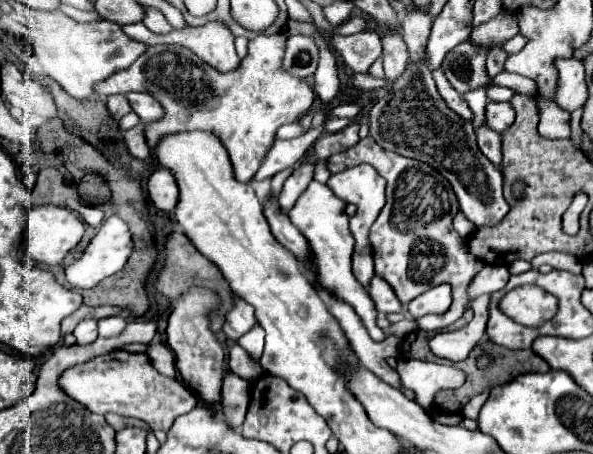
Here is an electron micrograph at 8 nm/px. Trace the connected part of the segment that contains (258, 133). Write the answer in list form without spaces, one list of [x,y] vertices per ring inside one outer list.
[[[283,32],[273,34],[273,36],[259,34],[257,38],[249,41],[251,44],[249,44],[247,56],[241,60],[239,68],[233,72],[219,72],[213,66],[205,64],[189,48],[183,48],[177,44],[175,46],[149,46],[125,72],[117,72],[117,76],[111,76],[109,80],[103,80],[101,84],[97,84],[95,92],[99,96],[113,96],[113,94],[125,94],[125,92],[147,92],[155,96],[165,108],[165,118],[161,122],[155,122],[155,126],[147,126],[147,142],[151,150],[157,148],[159,140],[167,134],[191,132],[191,130],[213,132],[229,154],[235,178],[239,182],[249,182],[259,170],[265,158],[265,152],[271,148],[277,128],[283,124],[295,122],[297,116],[309,110],[315,98],[307,80],[297,78],[291,72],[283,70],[285,42],[287,42],[287,36]]]

